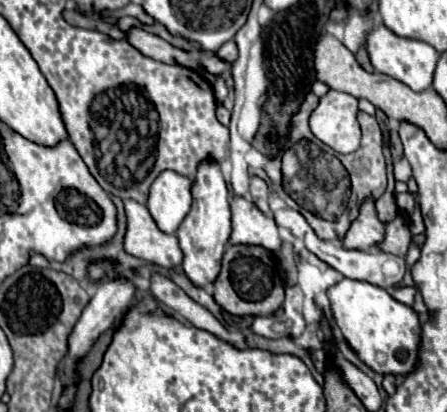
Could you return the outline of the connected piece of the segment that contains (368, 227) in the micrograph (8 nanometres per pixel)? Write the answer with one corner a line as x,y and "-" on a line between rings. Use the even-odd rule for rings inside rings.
367,199
361,207
361,215
347,231
343,245
351,249
371,249
375,247
377,241
381,241
383,233
385,233
383,223
377,219
377,213
375,213
375,201

